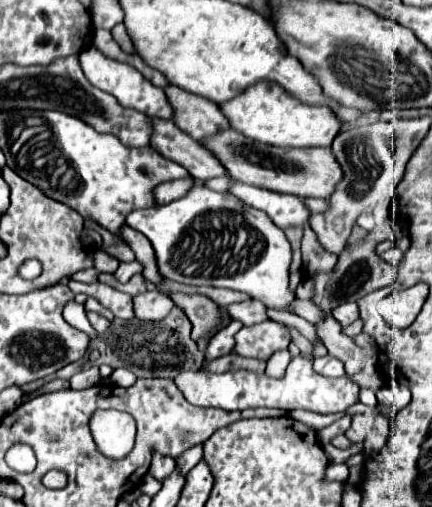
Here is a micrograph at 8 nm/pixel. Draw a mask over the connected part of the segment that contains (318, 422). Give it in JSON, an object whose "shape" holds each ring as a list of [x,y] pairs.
{"shape":[[[295,410],[289,416],[295,418],[295,420],[299,420],[299,422],[303,422],[303,424],[307,424],[307,426],[311,426],[311,428],[315,428],[315,430],[321,430],[321,428],[333,424],[335,420],[339,420],[343,414],[339,414],[339,412],[337,414],[317,414],[317,412]]]}

